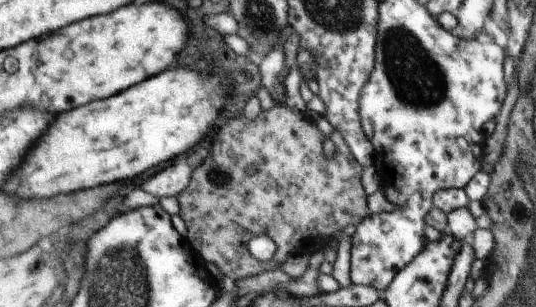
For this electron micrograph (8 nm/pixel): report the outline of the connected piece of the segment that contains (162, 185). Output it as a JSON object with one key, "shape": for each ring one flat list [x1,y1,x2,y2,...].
{"shape":[[173,162,164,171,147,178,141,189,153,196,176,196,187,189,191,183,194,169,189,164]]}

